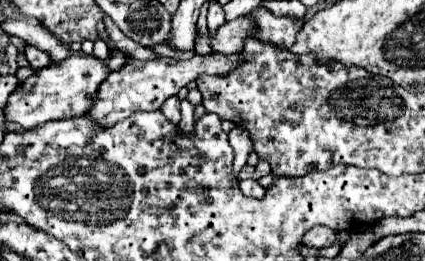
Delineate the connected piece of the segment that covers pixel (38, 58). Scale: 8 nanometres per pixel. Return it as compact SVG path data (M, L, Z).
M27 46L27 48L25 48L25 56L27 56L27 60L29 60L31 68L35 68L35 70L45 68L45 66L49 66L49 64L51 64L49 54L45 54L43 50L37 50L35 46Z

